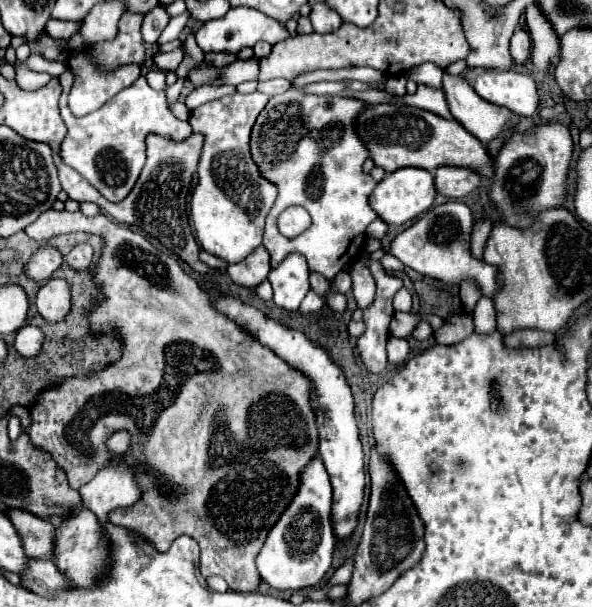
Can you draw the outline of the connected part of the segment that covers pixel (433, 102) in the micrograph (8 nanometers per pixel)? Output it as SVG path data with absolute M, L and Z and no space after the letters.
M419 85L415 95L395 97L395 101L397 103L411 105L411 107L425 109L425 111L431 111L431 113L437 113L437 115L441 115L445 119L453 119L451 111L449 111L449 105L447 105L447 99L445 99L445 93L441 89L433 89L433 87L427 87L427 85Z

